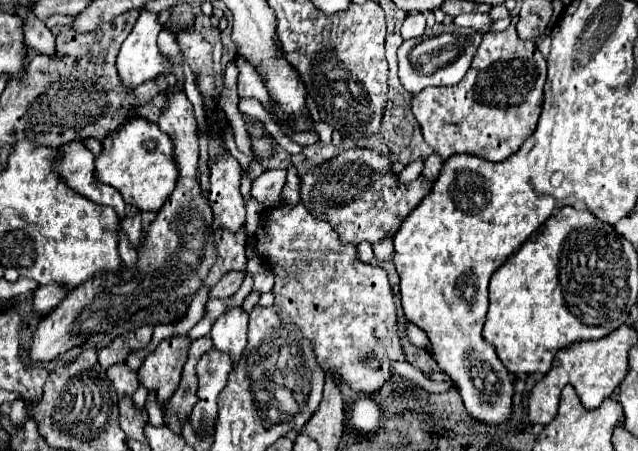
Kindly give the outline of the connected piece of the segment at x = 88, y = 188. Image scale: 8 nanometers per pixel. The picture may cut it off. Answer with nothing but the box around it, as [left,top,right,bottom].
[56,141,126,223]

